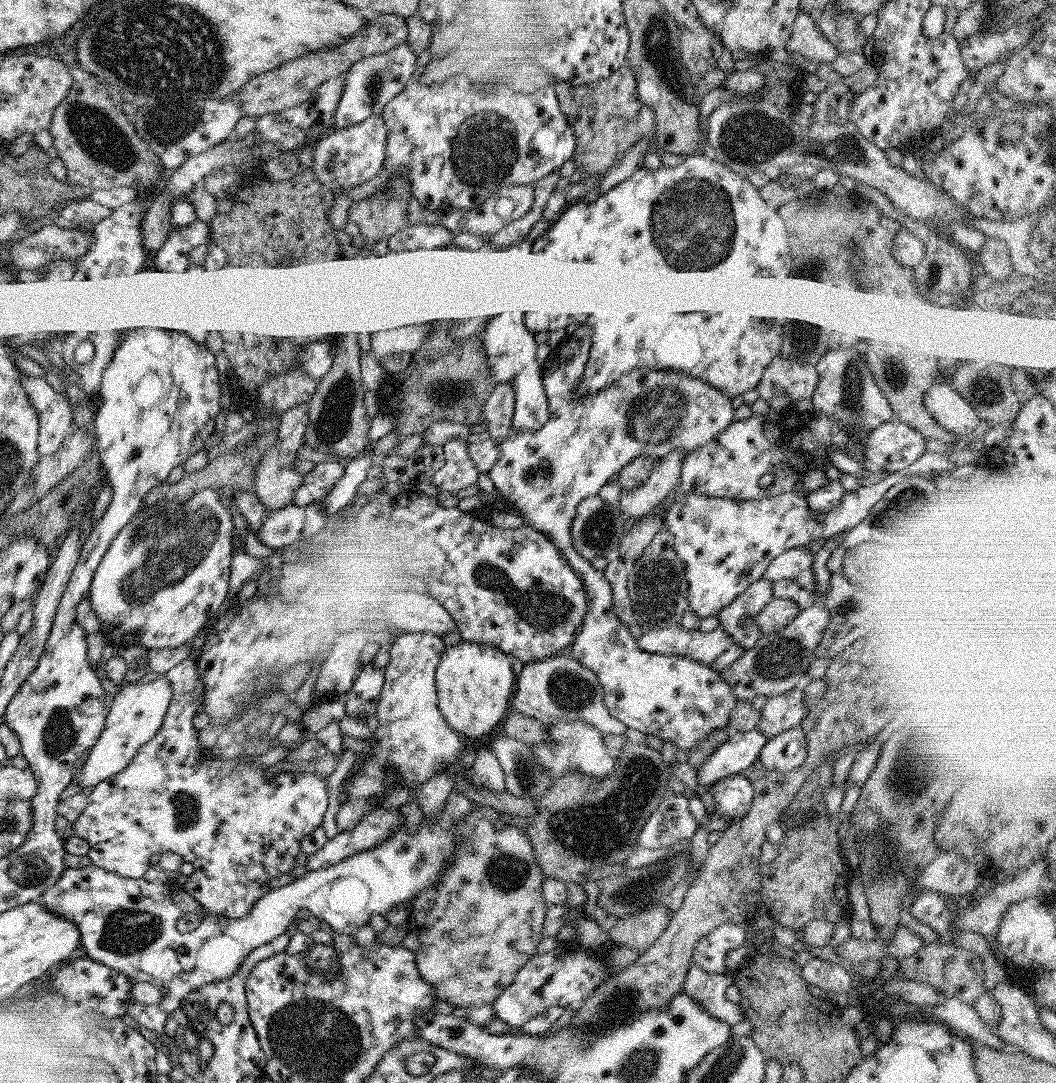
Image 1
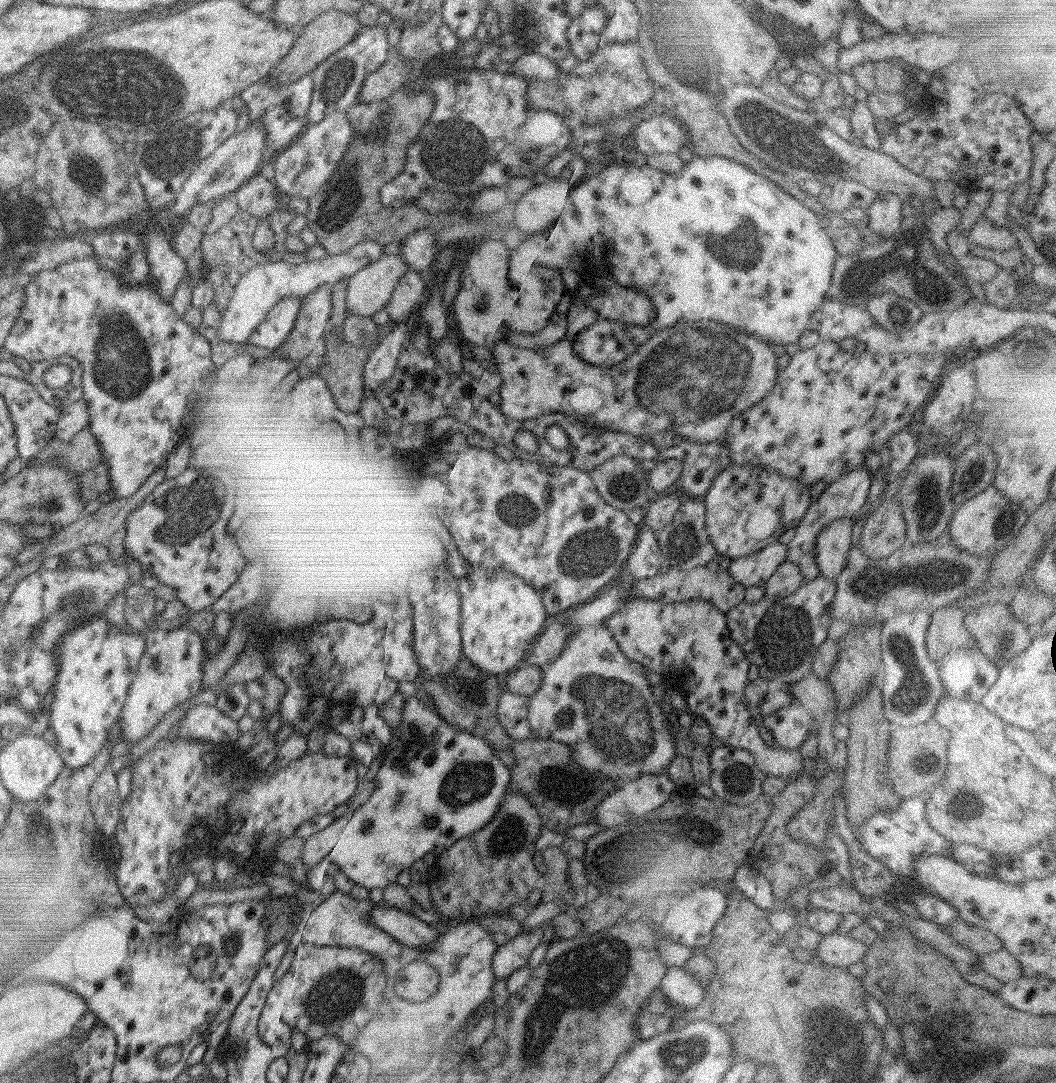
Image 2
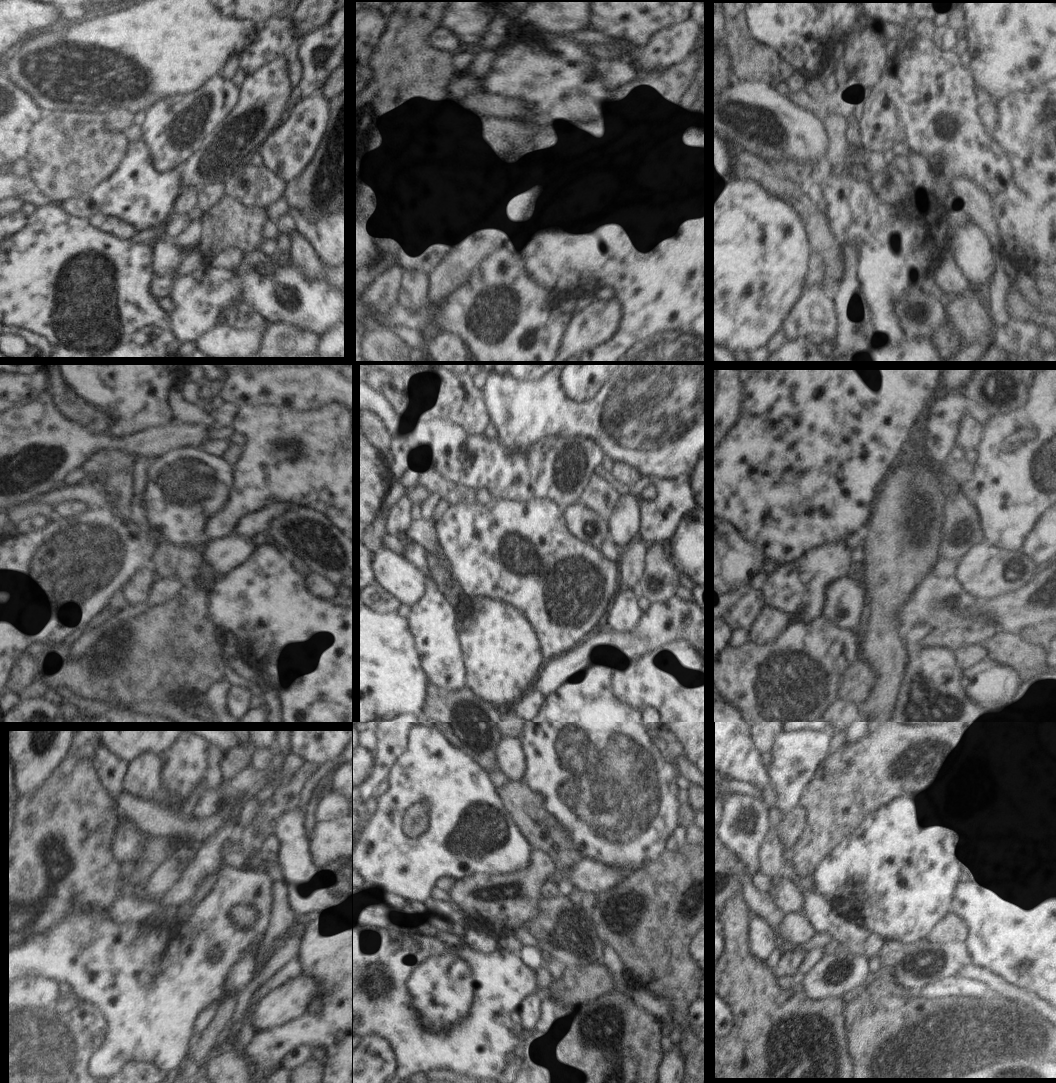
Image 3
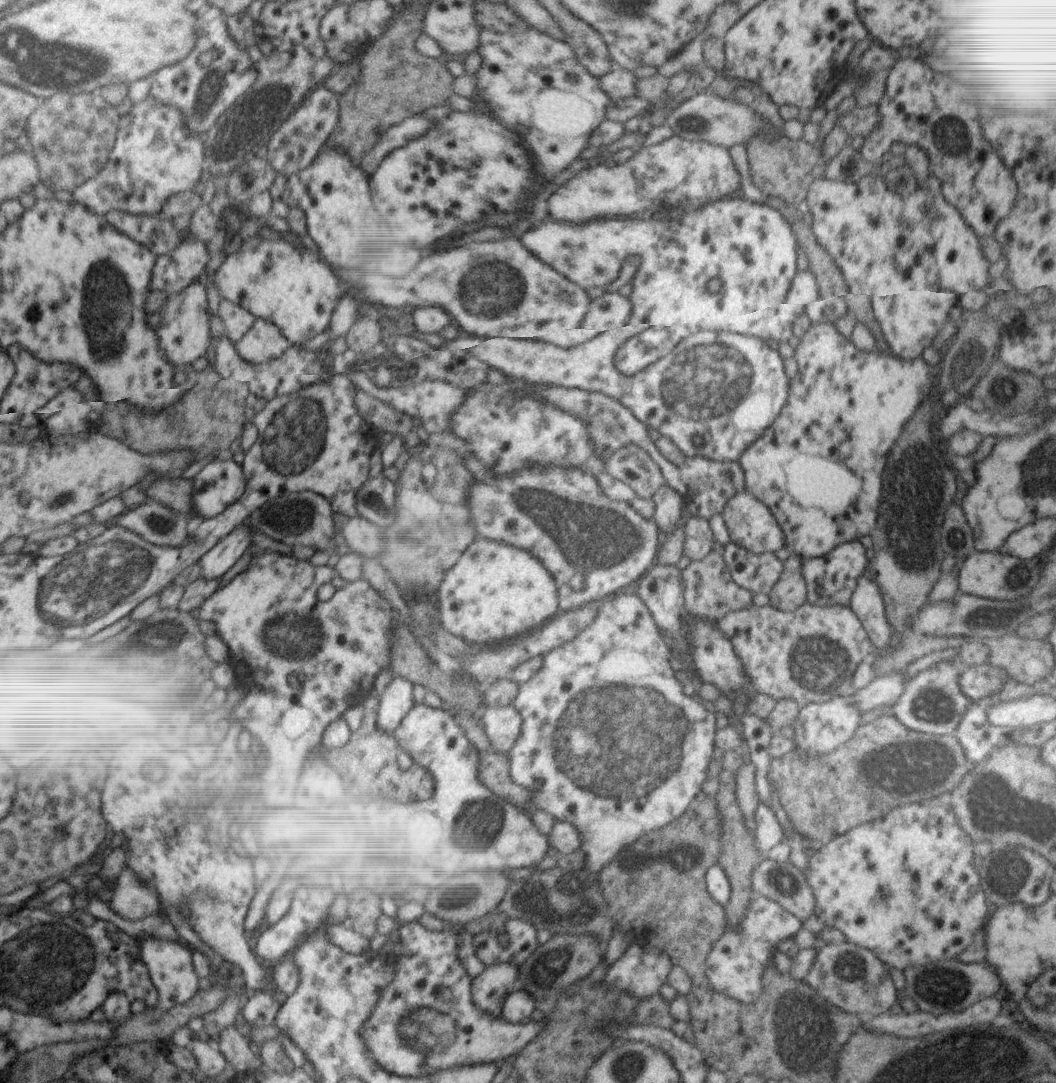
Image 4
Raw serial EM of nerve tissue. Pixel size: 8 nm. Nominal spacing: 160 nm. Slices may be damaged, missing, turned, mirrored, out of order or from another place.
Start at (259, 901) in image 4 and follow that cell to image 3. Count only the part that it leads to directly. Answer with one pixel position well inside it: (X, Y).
(335, 840)

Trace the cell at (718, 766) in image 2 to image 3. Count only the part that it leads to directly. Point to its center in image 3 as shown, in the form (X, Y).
(744, 824)

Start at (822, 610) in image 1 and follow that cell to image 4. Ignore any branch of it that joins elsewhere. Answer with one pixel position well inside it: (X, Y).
(809, 657)

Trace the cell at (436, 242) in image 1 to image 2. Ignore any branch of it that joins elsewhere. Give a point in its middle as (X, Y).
(254, 298)

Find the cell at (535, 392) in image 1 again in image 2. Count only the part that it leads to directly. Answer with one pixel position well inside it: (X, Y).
(491, 312)

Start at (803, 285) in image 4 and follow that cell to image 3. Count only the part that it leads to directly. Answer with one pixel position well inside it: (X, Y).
(813, 315)

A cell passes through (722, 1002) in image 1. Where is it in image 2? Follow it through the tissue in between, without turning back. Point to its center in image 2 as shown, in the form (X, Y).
(679, 986)

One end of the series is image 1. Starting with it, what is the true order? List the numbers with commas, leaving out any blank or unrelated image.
1, 2, 3, 4

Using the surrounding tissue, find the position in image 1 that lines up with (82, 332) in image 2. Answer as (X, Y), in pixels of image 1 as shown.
(91, 274)

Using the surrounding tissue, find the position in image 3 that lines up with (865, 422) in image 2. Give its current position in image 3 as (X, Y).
(825, 464)

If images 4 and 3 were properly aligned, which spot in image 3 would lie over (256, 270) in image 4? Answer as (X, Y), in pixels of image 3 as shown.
(251, 268)

